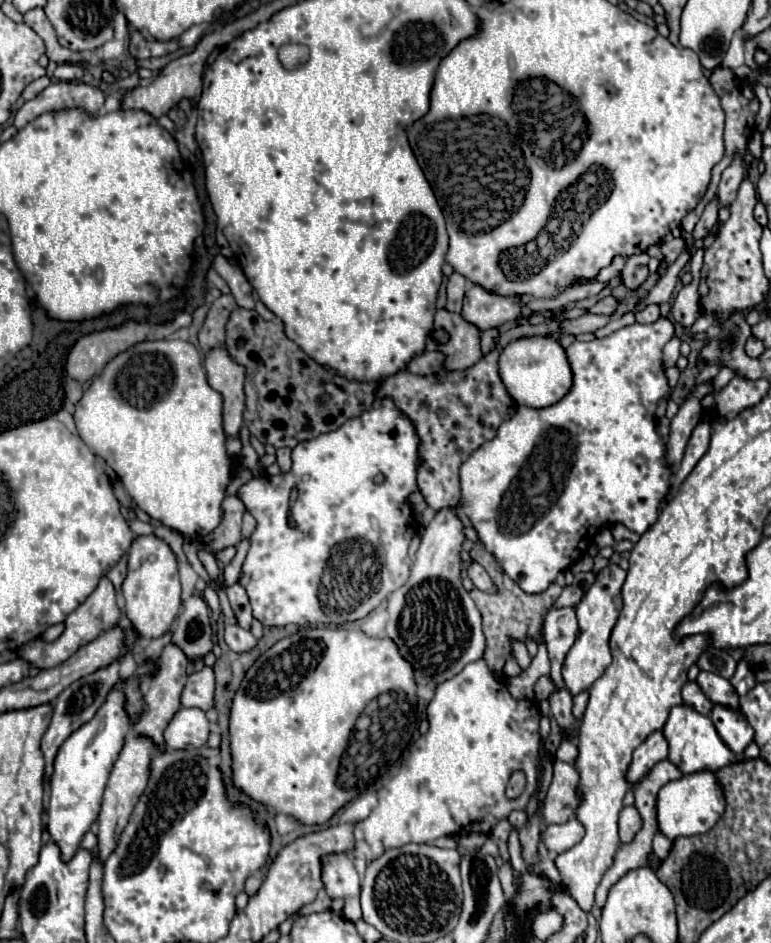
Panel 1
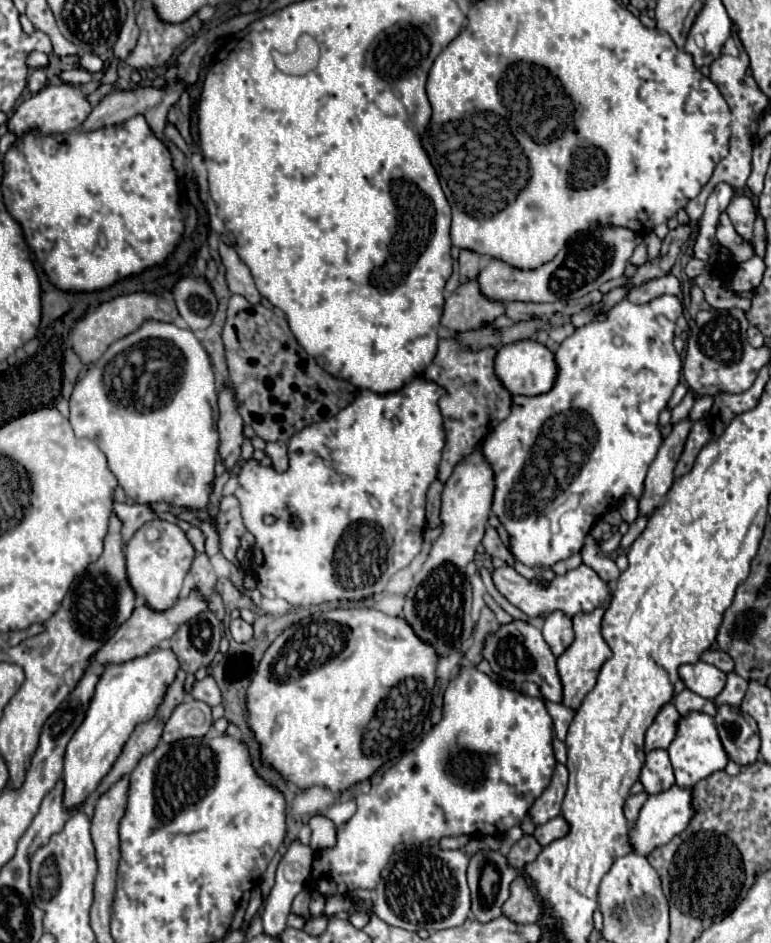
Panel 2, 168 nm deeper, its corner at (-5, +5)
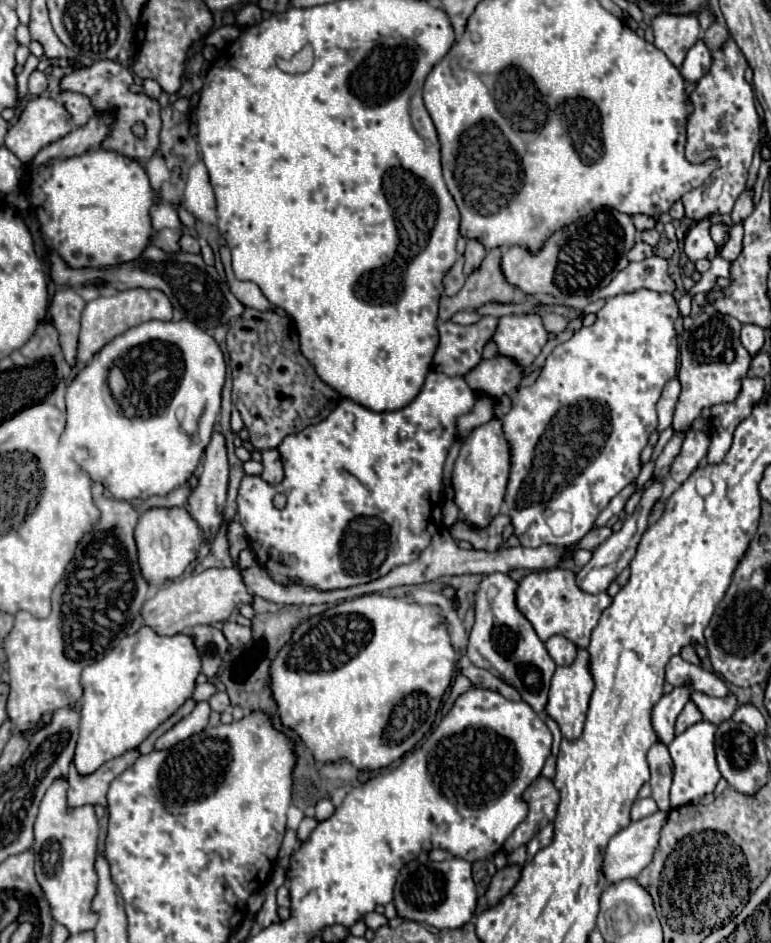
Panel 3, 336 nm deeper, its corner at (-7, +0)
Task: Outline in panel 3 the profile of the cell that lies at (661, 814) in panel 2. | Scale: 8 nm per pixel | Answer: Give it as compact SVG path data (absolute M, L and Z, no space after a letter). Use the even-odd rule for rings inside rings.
M657 810L647 818L631 822L627 828L617 832L609 840L609 846L607 846L605 858L603 858L603 872L605 872L607 882L619 882L625 878L639 876L639 872L653 860L653 854L659 846L659 838L661 838L661 830L663 830L665 822L667 822L667 812Z

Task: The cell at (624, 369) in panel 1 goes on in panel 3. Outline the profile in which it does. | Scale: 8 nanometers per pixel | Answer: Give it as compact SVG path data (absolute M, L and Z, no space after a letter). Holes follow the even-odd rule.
M639 290L639 292L633 292L633 294L621 294L621 296L609 298L607 304L597 312L597 320L595 320L593 326L577 330L571 340L555 346L555 350L547 356L545 366L543 366L539 378L533 382L533 386L525 386L525 388L519 388L517 392L513 392L511 410L501 418L503 434L505 434L505 440L509 442L509 450L511 450L511 474L509 474L505 504L507 504L507 514L511 518L511 524L515 528L515 536L519 538L519 544L523 548L539 548L543 544L553 544L553 546L559 546L563 550L561 560L571 558L575 554L571 548L593 528L593 522L595 522L597 514L627 484L633 484L637 480L637 476L641 472L641 452L647 446L647 440L649 440L651 432L657 428L657 402L661 398L661 390L669 380L673 380L677 376L679 348L677 348L677 334L675 334L675 328L673 328L673 322L675 322L677 316L679 316L677 300L673 298L673 294L667 294L667 292L659 294L659 292L651 292L651 290ZM547 510L569 510L573 514L571 532L561 536L561 538L553 536L545 518L543 518L543 514Z

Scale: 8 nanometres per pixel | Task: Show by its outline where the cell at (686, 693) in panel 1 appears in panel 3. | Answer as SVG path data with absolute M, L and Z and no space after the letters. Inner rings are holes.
M689 700L689 702L685 704L685 708L683 708L681 716L677 718L675 734L681 734L685 728L689 728L689 726L697 724L699 720L703 720L703 714L701 714L701 710L695 706L695 702L693 702L693 700Z

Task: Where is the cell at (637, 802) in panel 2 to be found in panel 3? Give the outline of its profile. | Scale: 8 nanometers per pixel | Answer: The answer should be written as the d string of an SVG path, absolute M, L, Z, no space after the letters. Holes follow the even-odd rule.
M637 798L631 808L631 820L641 820L657 810L657 804L653 798Z

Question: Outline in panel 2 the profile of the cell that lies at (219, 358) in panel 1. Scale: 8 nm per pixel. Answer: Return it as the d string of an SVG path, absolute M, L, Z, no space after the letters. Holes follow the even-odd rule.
M221 387L219 393L219 459L225 463L225 471L231 471L241 457L243 443L243 419L237 413L237 401L229 387Z

